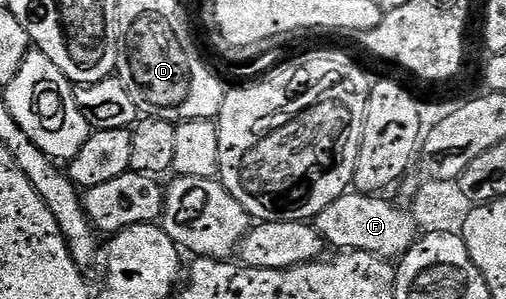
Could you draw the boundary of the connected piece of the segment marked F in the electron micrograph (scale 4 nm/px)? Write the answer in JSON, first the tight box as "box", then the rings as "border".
{"box":[313,190,421,258],"border":[[[358,190],[348,191],[346,196],[329,202],[321,214],[317,214],[313,226],[335,250],[368,252],[384,258],[401,258],[415,244],[421,229],[410,211],[398,208],[375,194],[364,194]]]}

